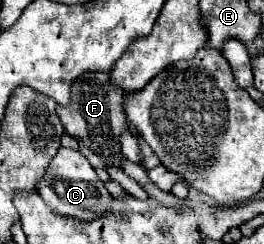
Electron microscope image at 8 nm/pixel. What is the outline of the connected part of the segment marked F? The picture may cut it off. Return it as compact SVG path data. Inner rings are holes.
M86 72L78 76L70 86L70 102L66 106L56 106L64 130L78 140L80 152L94 168L120 166L120 132L128 128L122 108L122 90L112 86L108 76L108 72Z

